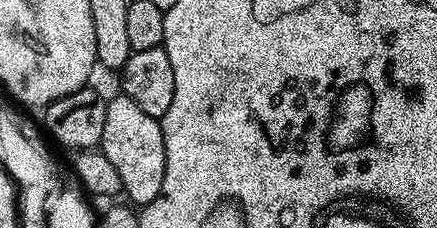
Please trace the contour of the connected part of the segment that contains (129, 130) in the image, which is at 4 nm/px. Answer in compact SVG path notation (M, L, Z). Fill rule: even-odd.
M124 95L116 96L110 96L105 103L107 123L103 123L103 139L99 148L107 155L107 159L111 159L115 171L119 171L124 196L129 196L128 200L134 206L144 207L153 202L163 187L165 144L161 122L158 118L147 115L147 111L142 111L135 104L135 99Z

